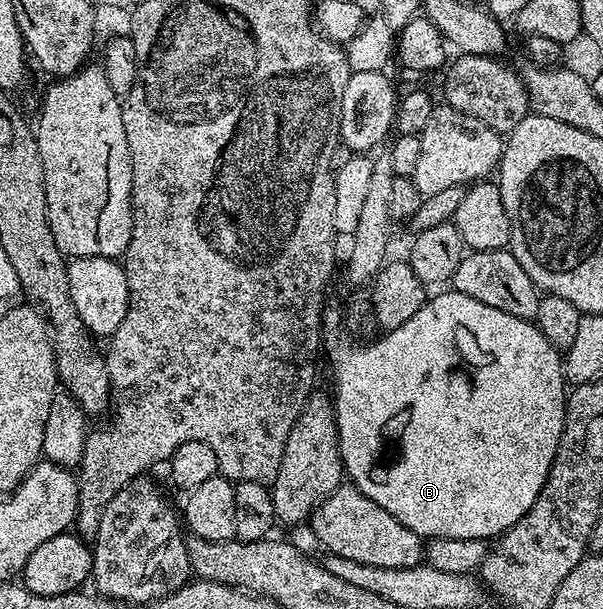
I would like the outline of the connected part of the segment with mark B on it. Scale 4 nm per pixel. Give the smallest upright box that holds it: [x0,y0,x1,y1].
[326,289,566,541]

